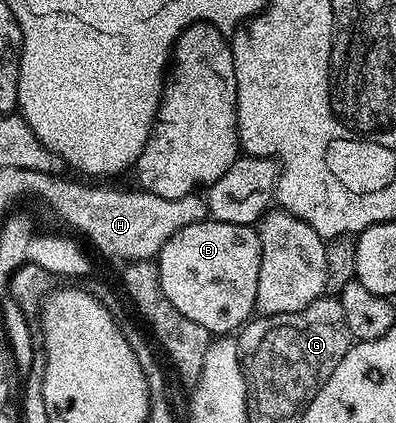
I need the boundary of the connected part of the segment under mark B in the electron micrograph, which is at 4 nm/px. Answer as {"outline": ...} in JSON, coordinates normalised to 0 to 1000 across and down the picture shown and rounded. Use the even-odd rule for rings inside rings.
{"outline":[[[538,518],[510,520],[503,530],[467,534],[402,596],[396,608],[407,686],[417,704],[467,752],[497,761],[535,790],[583,790],[583,783],[611,778],[636,754],[646,735],[649,657],[659,648],[659,572],[652,546],[619,530],[571,530]]]}

